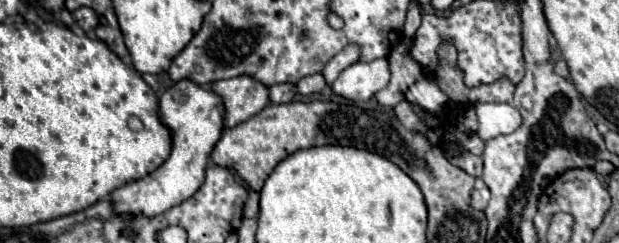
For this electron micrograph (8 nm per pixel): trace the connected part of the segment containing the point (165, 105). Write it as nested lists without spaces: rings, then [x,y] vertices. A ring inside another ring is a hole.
[[[186,78],[174,82],[160,98],[160,118],[172,132],[172,152],[154,172],[114,190],[114,210],[118,210],[118,214],[154,216],[190,198],[204,182],[210,154],[224,132],[224,114],[226,110],[222,106],[222,96],[210,88],[204,88]]]

